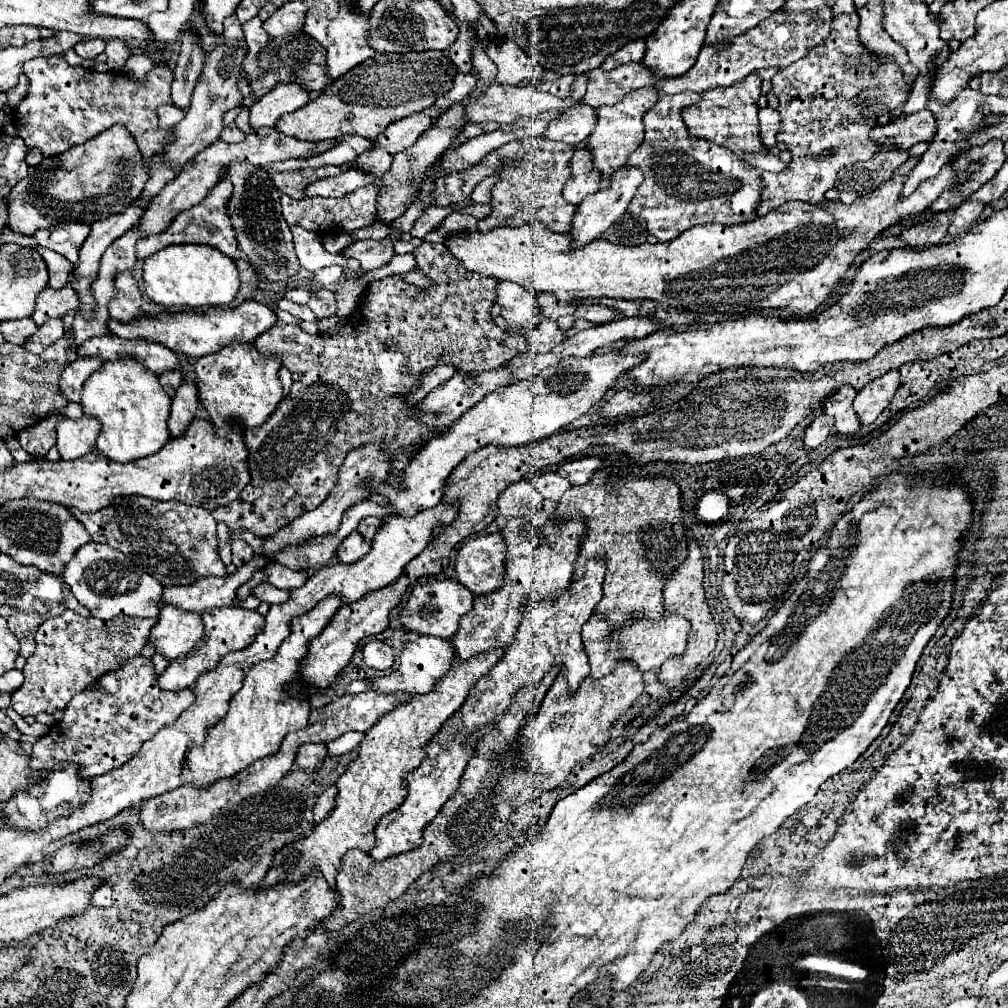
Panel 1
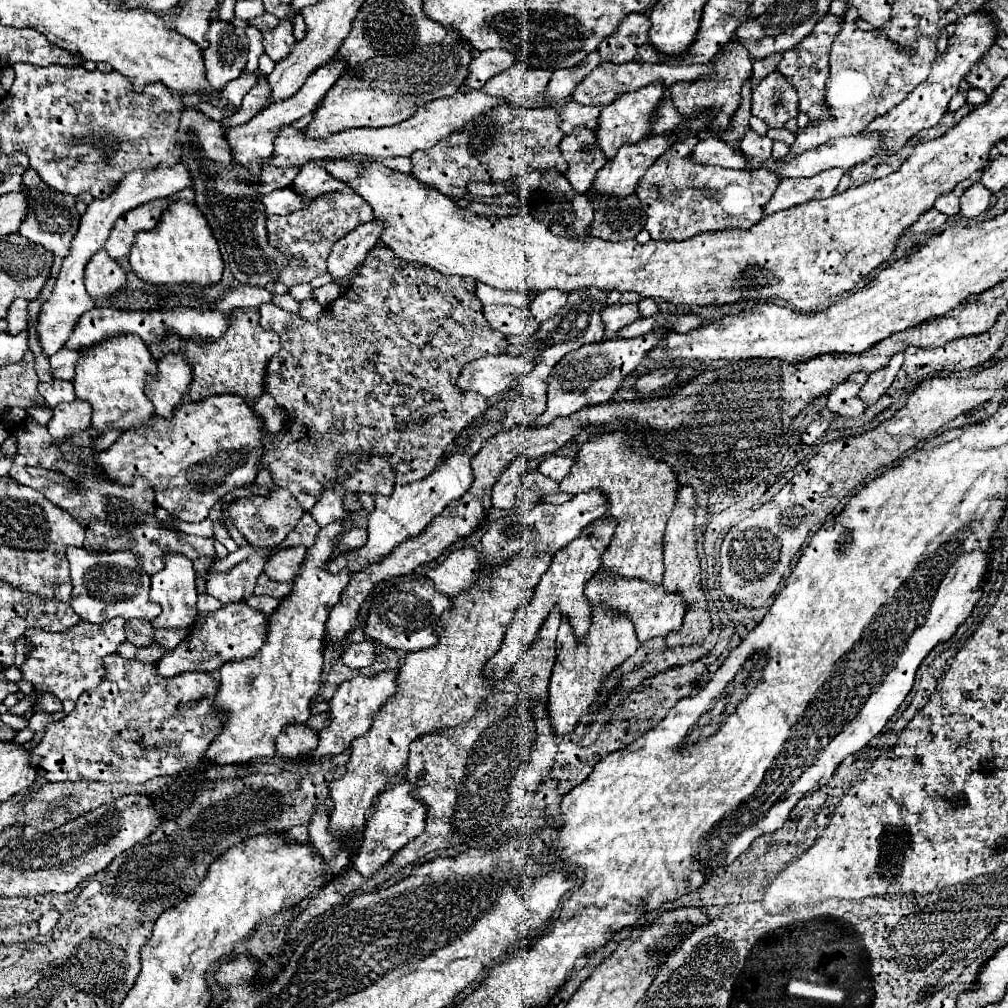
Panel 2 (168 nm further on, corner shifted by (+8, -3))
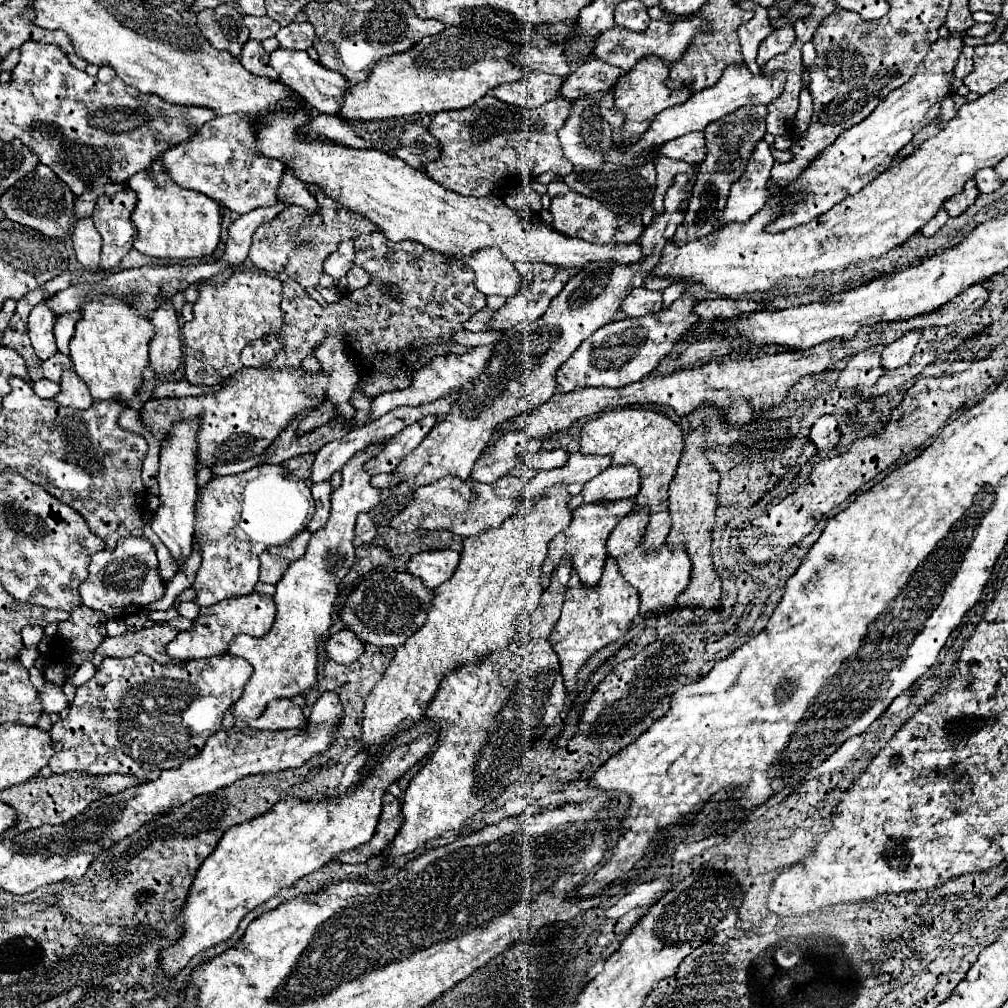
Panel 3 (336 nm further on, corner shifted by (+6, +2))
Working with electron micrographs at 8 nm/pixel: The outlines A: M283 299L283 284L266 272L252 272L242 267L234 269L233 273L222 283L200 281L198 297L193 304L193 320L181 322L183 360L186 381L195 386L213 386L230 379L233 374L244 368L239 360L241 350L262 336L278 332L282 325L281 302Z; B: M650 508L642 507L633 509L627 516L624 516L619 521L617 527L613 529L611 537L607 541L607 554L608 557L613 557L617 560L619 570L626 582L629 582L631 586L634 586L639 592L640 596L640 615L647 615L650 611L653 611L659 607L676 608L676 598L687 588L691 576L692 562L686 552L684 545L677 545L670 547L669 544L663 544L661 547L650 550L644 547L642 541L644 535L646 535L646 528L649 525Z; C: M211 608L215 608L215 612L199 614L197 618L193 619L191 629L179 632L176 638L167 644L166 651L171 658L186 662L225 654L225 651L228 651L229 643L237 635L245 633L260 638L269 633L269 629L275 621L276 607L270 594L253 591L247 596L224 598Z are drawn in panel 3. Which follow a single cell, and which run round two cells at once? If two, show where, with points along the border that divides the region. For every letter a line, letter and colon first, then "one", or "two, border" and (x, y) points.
A: one
B: one
C: one

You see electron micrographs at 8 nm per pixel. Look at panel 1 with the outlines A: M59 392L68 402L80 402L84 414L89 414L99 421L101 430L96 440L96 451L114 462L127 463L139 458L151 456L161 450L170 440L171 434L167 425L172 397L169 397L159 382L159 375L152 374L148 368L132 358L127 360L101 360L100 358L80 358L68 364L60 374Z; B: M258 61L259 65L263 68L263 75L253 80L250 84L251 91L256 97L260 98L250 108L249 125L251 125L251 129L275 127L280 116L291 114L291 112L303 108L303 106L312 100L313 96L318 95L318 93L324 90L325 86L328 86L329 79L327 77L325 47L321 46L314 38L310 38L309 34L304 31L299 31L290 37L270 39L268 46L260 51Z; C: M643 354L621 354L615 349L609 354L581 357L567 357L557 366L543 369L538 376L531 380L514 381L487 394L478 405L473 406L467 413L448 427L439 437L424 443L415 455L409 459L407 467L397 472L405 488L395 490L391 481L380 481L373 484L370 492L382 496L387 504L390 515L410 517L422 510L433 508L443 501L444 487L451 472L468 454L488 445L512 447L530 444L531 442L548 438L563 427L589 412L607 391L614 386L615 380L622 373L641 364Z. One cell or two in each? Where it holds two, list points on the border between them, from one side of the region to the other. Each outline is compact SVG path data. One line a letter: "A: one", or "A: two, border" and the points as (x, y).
A: two, border (104, 361), (84, 381), (79, 394), (80, 401)
B: two, border (313, 95), (297, 81), (288, 81), (278, 82), (259, 97)
C: one

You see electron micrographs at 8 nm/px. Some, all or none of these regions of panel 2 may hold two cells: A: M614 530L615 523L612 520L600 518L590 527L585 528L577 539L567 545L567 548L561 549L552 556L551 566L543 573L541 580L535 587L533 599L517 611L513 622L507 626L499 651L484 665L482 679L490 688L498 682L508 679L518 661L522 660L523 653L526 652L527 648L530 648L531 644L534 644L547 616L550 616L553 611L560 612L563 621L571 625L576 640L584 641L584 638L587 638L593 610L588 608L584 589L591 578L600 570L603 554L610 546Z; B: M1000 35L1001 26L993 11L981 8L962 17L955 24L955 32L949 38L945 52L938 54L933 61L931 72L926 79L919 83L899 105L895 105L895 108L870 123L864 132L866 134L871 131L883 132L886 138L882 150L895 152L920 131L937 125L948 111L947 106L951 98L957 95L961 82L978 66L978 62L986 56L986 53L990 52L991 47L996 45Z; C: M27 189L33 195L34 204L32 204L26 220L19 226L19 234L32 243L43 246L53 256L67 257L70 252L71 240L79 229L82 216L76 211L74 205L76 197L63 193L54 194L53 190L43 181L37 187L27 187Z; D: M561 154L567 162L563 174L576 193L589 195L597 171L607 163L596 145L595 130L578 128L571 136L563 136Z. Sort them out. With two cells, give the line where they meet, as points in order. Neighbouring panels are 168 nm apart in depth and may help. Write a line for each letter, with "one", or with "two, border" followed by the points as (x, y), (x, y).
A: one
B: one
C: one
D: one

